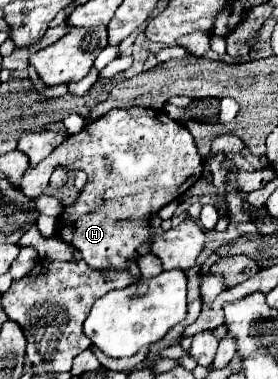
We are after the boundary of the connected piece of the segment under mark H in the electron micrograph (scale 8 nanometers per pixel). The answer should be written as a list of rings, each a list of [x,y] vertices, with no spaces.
[[[146,107],[114,109],[102,115],[98,121],[84,125],[80,133],[66,137],[66,141],[58,145],[40,165],[28,167],[28,171],[22,177],[20,189],[24,193],[44,193],[44,189],[48,187],[48,179],[58,165],[82,169],[86,171],[88,179],[74,205],[62,209],[58,219],[64,219],[64,225],[62,221],[58,221],[56,237],[78,249],[86,265],[98,271],[128,269],[132,261],[138,261],[140,257],[138,247],[152,239],[152,227],[150,227],[152,215],[156,215],[164,205],[168,205],[170,201],[180,197],[188,187],[192,187],[202,173],[202,157],[188,129],[170,119],[162,109],[146,109]]]

